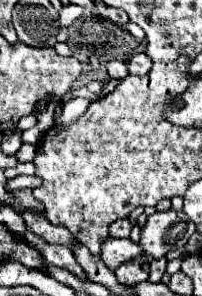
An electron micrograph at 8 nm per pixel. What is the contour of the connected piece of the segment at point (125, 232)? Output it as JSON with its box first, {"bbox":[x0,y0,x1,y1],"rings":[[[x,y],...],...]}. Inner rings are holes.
{"bbox":[110,218,132,238],"rings":[[[128,218],[110,224],[110,236],[112,238],[128,238],[130,236],[130,230],[132,230],[132,224],[130,224]]]}

